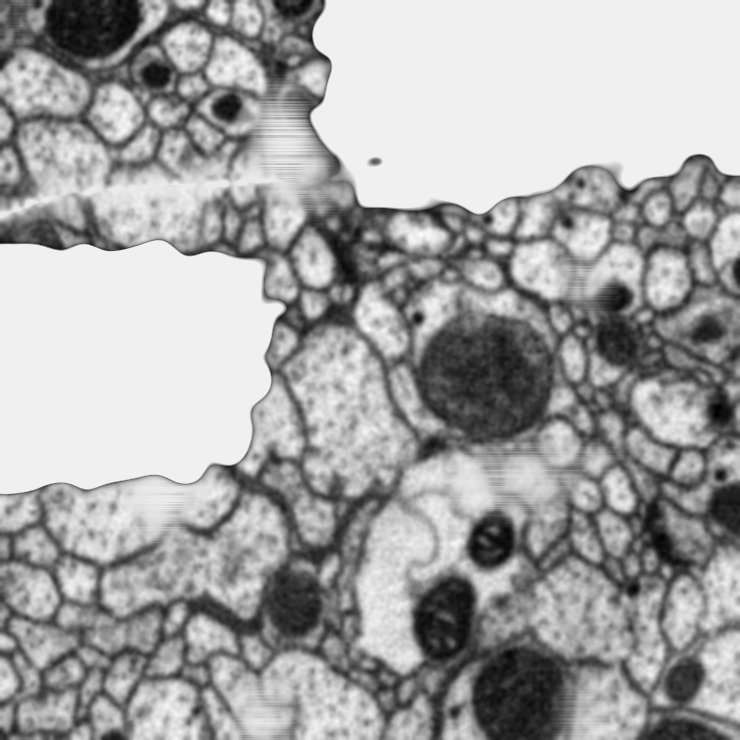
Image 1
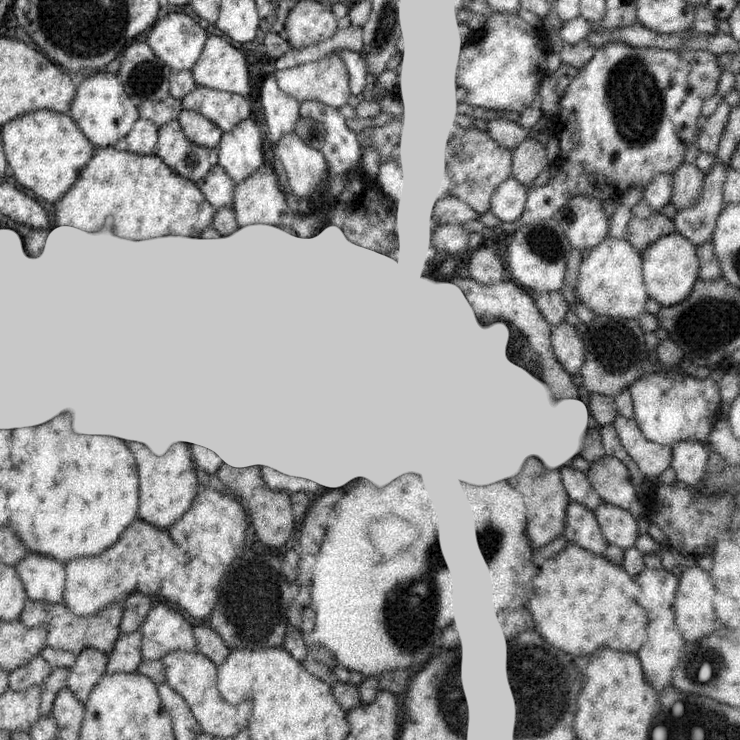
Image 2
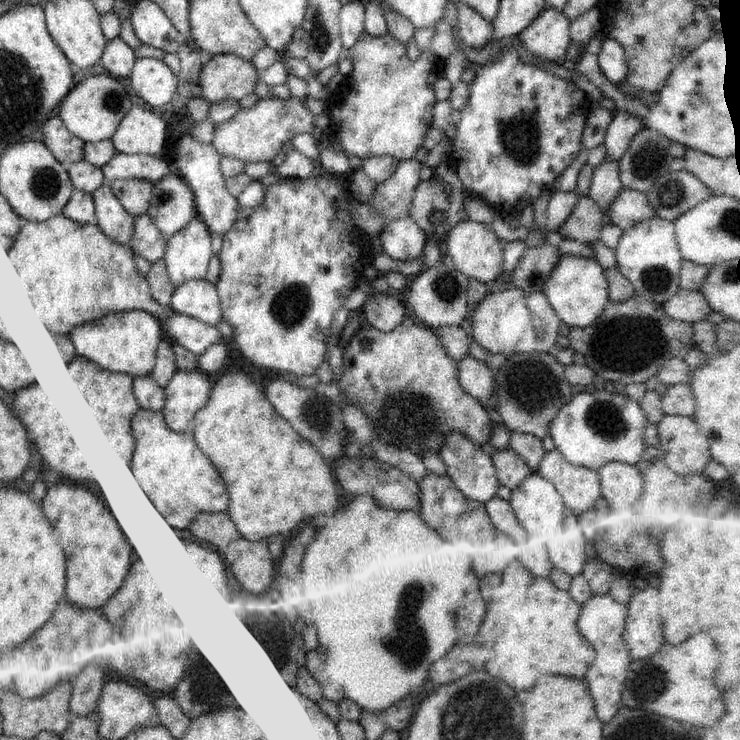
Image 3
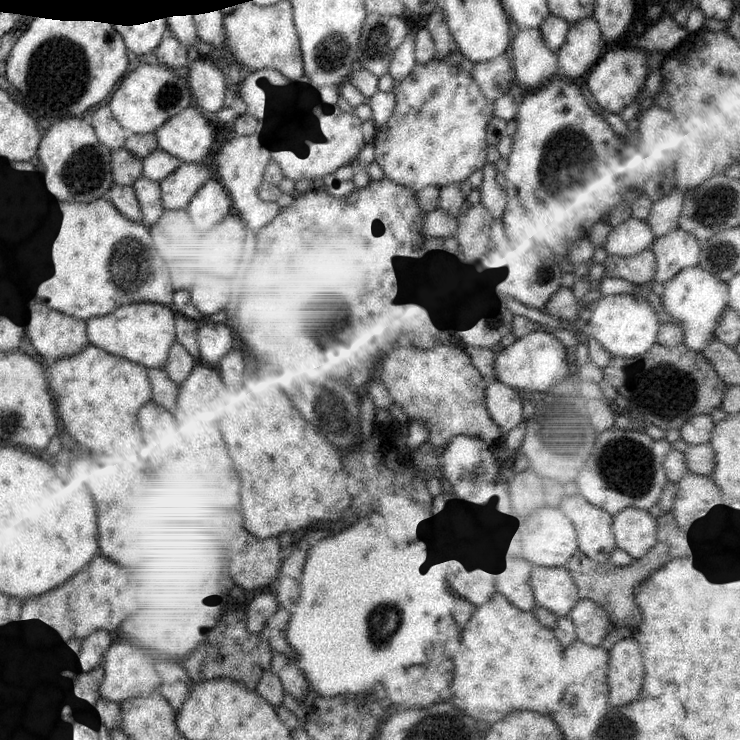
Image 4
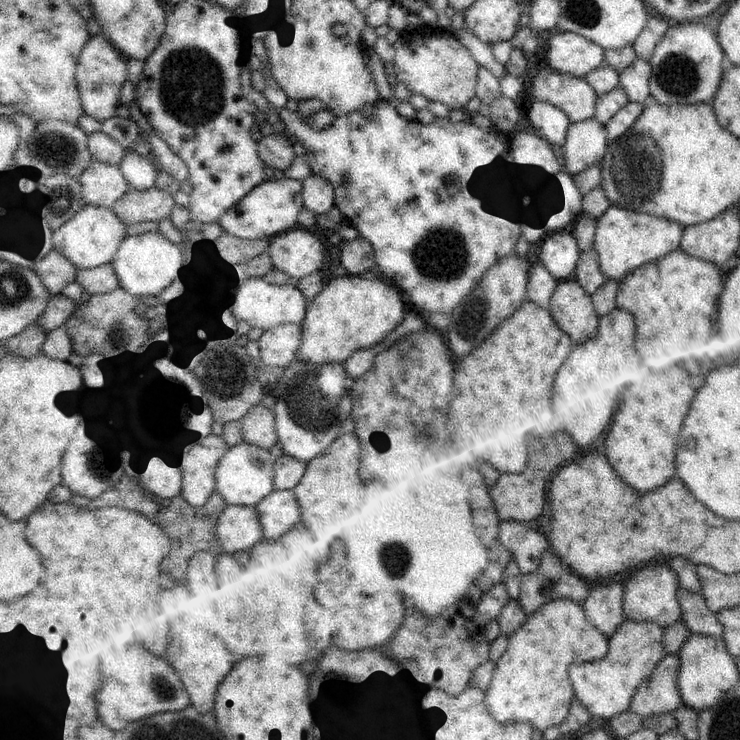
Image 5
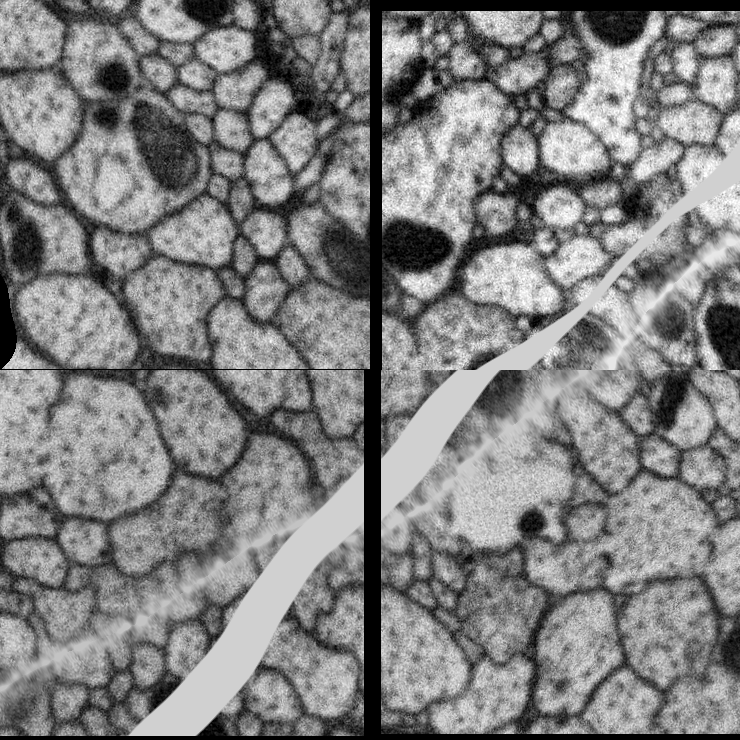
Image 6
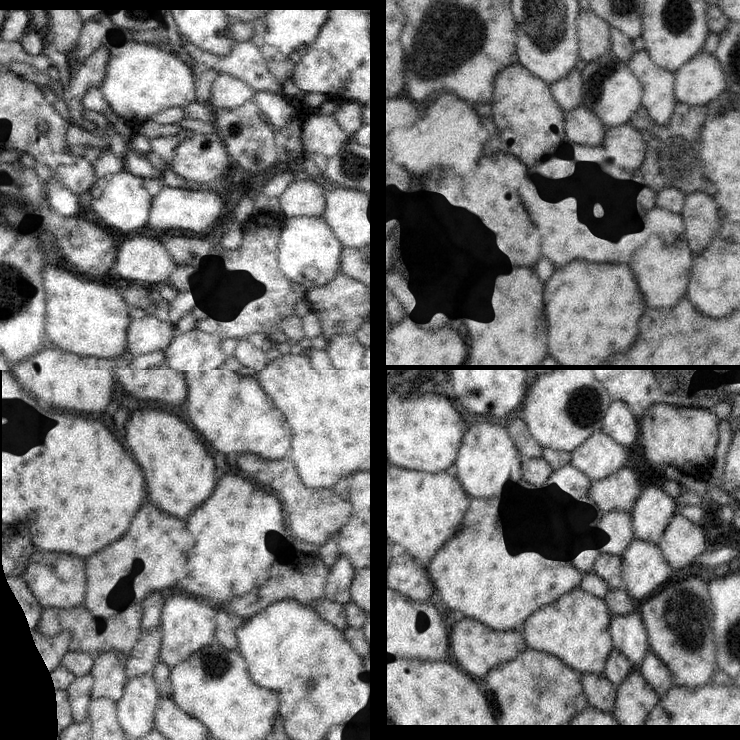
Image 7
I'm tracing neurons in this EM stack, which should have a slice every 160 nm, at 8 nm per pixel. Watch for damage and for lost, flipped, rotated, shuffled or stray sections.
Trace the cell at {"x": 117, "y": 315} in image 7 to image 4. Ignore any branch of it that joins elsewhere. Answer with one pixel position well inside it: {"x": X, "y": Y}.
{"x": 442, "y": 387}

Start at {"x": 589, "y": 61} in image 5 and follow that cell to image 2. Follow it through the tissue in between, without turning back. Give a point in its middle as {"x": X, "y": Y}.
{"x": 222, "y": 67}

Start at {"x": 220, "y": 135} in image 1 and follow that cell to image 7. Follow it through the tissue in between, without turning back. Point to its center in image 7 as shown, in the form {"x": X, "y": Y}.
{"x": 617, "y": 494}

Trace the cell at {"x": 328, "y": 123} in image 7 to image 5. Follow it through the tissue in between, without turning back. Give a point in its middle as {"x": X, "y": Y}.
{"x": 101, "y": 185}

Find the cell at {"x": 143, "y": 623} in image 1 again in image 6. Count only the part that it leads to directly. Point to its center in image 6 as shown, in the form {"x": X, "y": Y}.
{"x": 115, "y": 592}

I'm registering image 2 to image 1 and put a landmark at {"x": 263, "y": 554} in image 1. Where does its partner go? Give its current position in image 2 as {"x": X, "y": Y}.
{"x": 230, "y": 558}

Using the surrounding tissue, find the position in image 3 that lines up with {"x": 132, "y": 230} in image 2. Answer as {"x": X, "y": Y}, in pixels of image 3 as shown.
{"x": 81, "y": 301}

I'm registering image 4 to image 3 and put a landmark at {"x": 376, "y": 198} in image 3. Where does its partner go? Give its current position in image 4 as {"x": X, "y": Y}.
{"x": 419, "y": 231}

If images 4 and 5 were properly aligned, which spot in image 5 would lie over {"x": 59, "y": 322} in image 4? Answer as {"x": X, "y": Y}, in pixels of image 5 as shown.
{"x": 701, "y": 234}

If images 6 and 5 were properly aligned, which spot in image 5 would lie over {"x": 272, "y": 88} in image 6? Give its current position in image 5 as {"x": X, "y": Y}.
{"x": 545, "y": 94}

